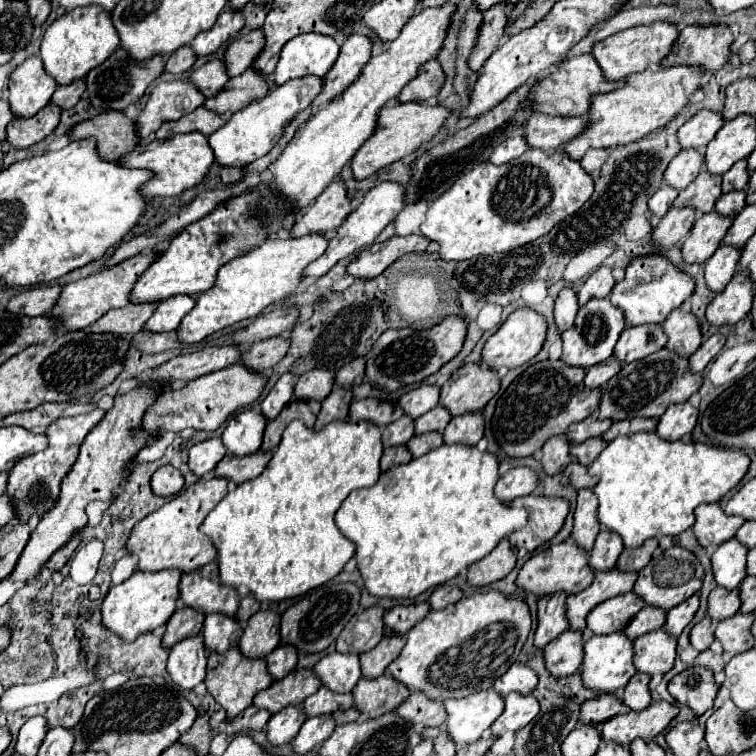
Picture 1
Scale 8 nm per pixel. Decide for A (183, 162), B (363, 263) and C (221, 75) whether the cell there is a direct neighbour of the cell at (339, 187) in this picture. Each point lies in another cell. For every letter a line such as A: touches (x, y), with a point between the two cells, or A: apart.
A: apart
B: apart
C: apart

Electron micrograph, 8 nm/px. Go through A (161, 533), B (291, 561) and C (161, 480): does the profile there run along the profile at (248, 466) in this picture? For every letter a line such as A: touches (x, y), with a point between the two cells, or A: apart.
A: touches (222, 477)
B: touches (257, 475)
C: apart

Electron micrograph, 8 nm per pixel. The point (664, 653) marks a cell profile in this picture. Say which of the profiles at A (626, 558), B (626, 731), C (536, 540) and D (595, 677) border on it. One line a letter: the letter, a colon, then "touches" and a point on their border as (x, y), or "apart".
A: apart
B: apart
C: apart
D: touches (632, 657)

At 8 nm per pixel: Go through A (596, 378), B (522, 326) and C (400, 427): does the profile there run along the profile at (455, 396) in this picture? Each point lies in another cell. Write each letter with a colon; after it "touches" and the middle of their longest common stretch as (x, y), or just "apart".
A: apart
B: touches (490, 369)
C: apart

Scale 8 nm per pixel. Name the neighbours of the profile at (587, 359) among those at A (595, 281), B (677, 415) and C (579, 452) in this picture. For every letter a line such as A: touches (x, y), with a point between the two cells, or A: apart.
A: touches (593, 298)
B: apart
C: apart

